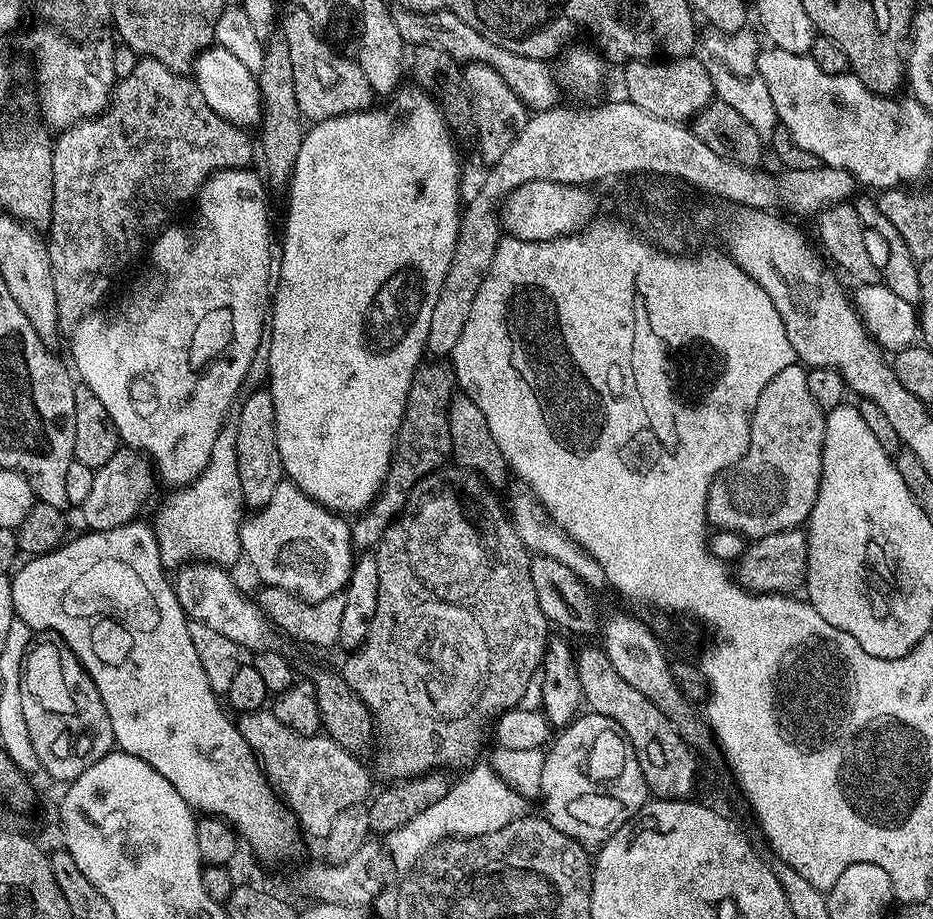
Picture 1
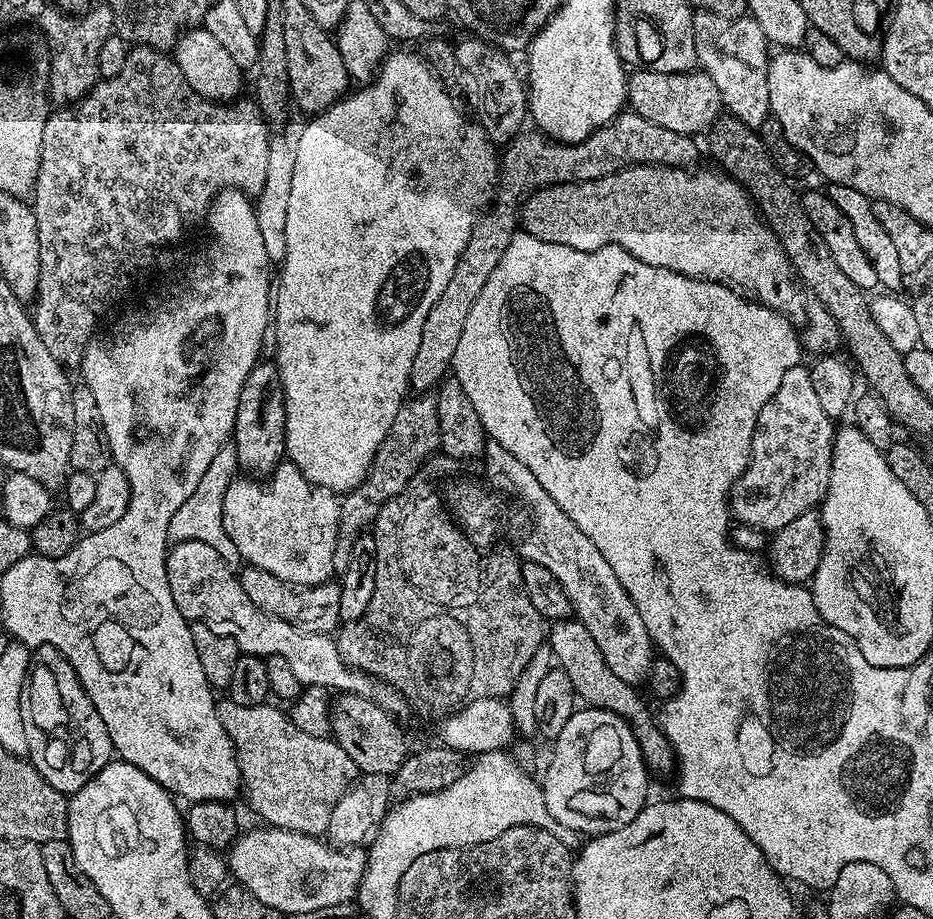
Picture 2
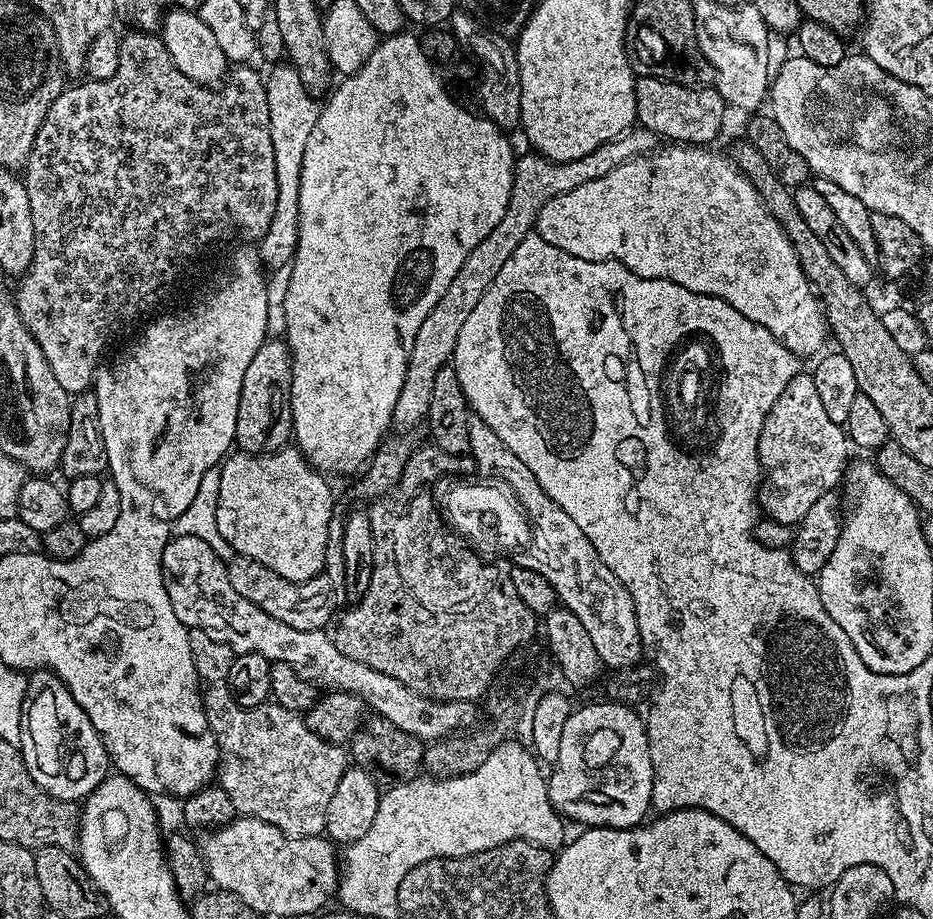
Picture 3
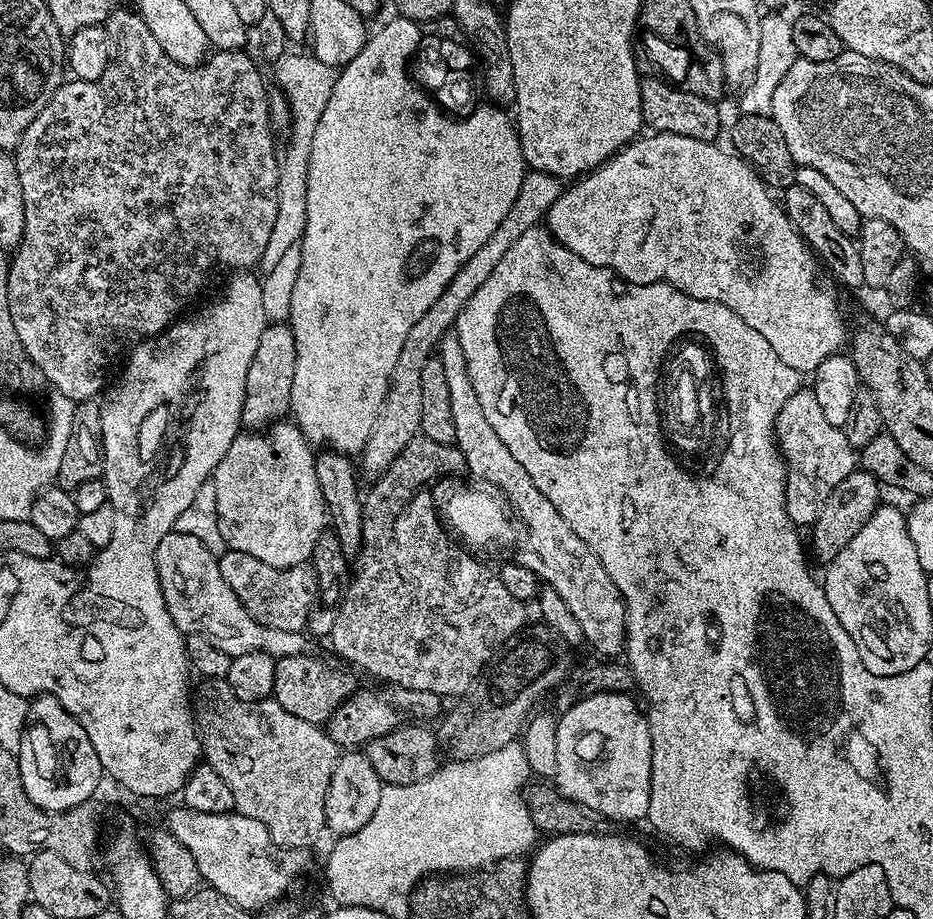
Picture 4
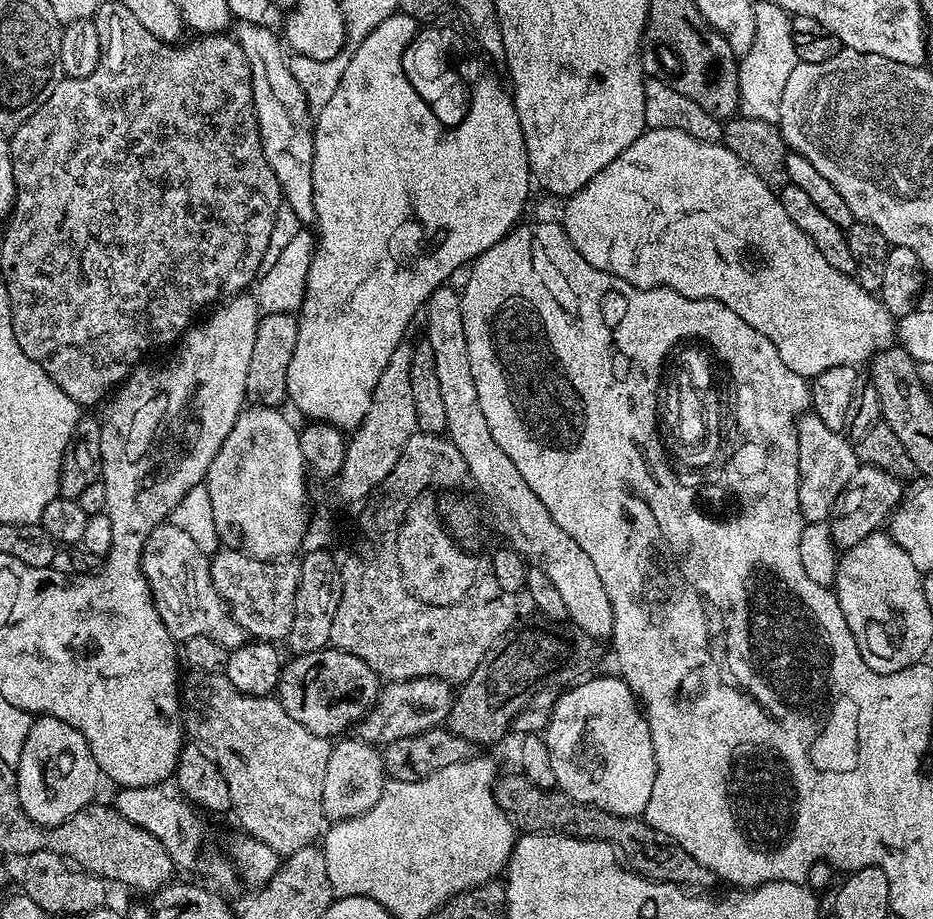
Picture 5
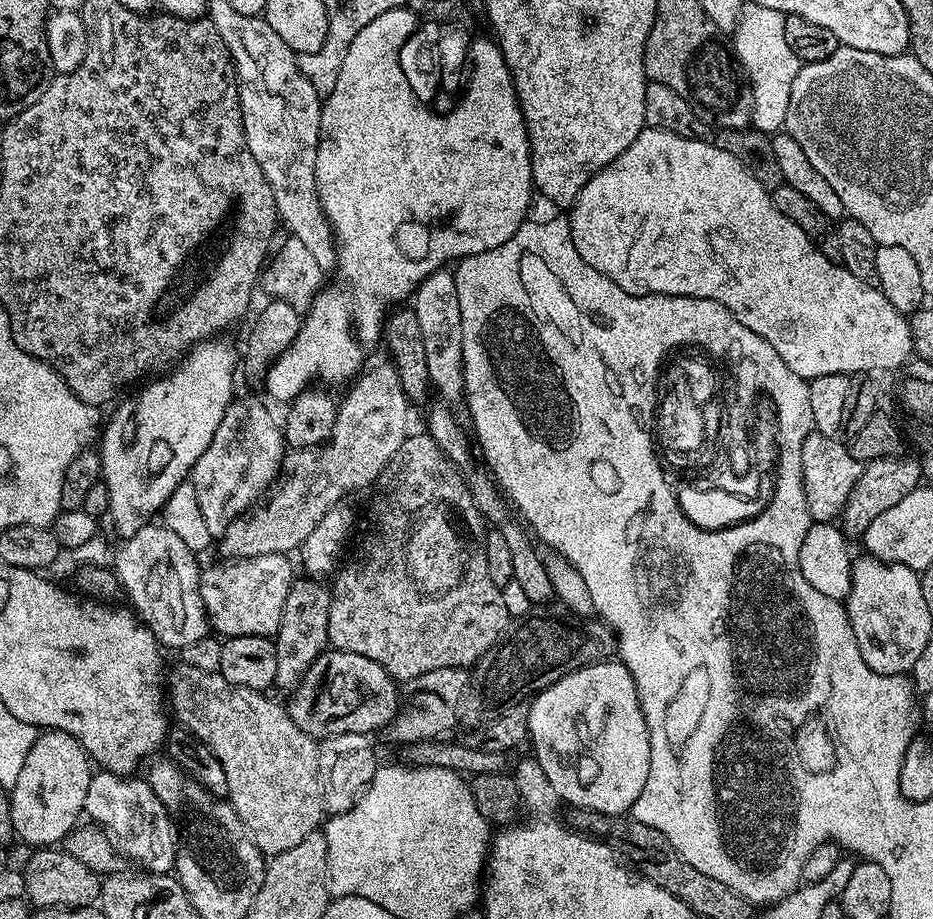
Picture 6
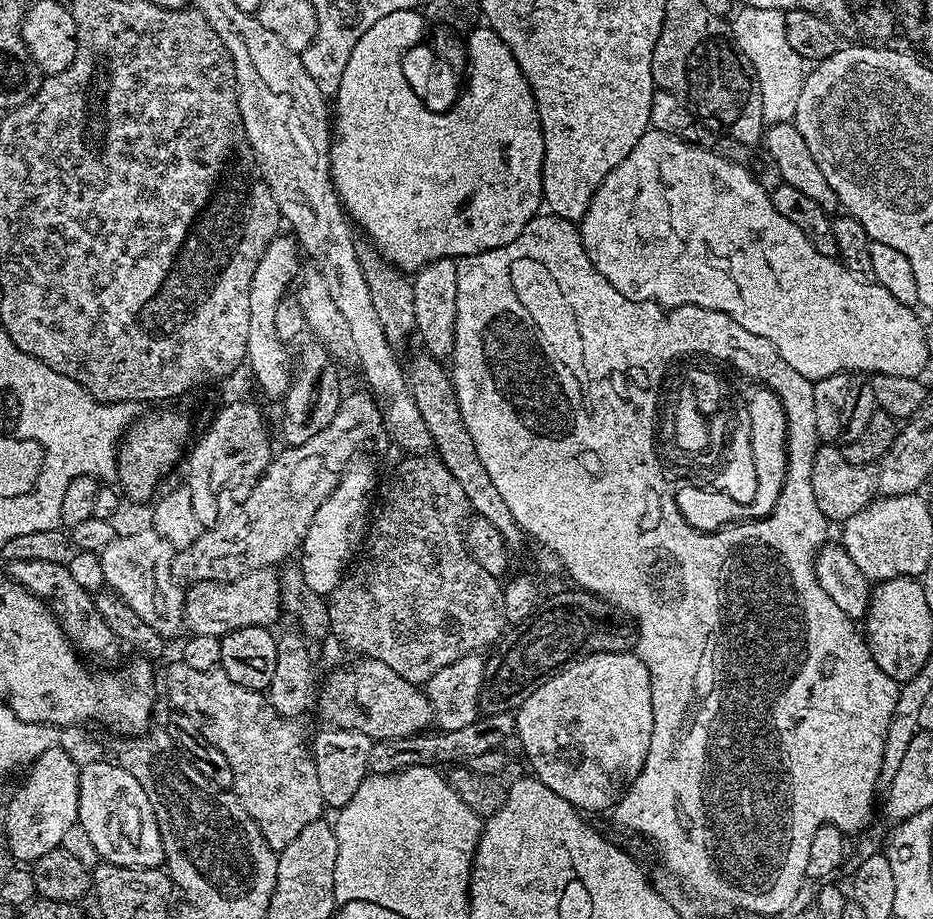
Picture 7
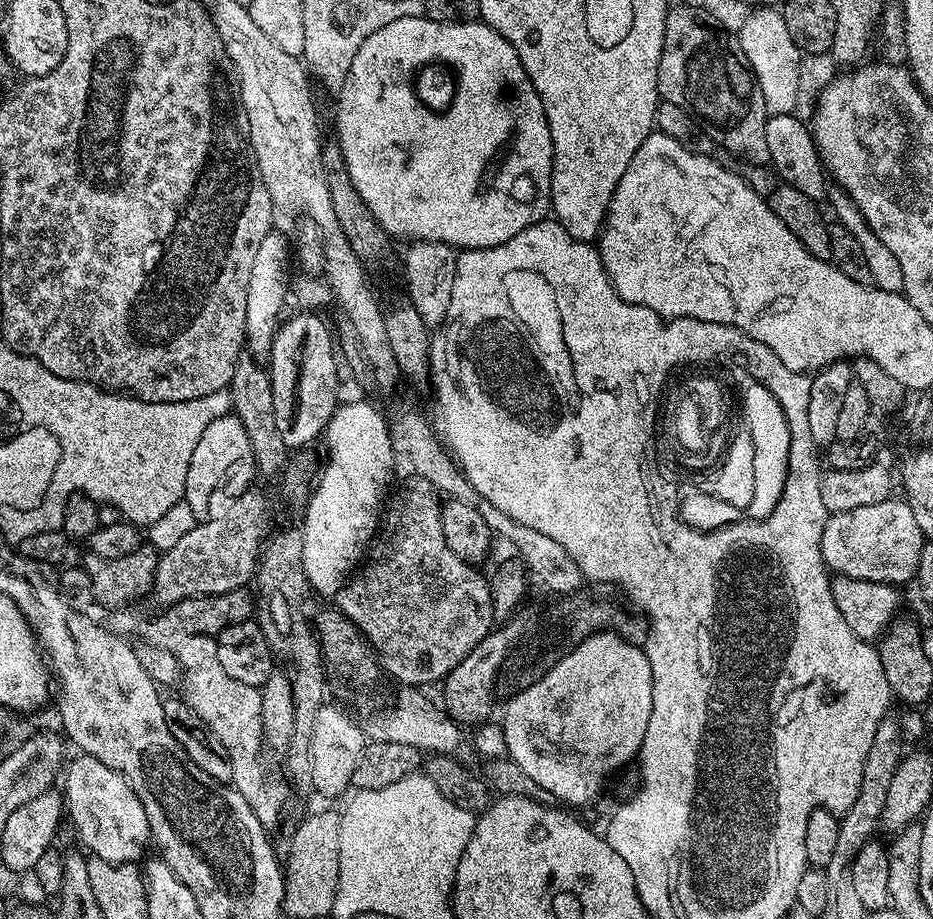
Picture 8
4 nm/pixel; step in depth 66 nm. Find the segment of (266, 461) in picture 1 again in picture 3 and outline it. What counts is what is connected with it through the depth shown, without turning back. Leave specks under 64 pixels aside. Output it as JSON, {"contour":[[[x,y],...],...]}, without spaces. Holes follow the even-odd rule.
{"contour":[[[265,339],[258,354],[250,362],[242,378],[242,394],[238,398],[236,444],[239,451],[259,454],[276,452],[293,439],[292,434],[292,355],[283,339]]]}

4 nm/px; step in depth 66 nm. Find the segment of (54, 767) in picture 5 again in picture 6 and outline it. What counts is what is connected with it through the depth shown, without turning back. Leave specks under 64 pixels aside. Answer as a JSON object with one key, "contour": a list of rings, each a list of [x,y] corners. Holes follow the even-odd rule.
{"contour":[[[41,731],[34,746],[30,746],[30,754],[26,754],[26,766],[22,766],[18,782],[10,790],[13,833],[17,837],[21,836],[26,843],[32,844],[31,846],[59,845],[68,833],[77,827],[79,820],[76,819],[84,812],[86,792],[90,790],[93,775],[94,768],[90,763],[90,757],[75,738],[65,732]]]}

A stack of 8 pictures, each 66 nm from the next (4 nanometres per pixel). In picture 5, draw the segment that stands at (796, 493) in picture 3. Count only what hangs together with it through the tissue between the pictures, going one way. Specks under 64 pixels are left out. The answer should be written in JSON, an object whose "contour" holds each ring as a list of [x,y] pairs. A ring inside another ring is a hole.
{"contour":[[[805,414],[796,421],[798,434],[798,502],[807,523],[822,523],[831,517],[837,498],[856,479],[858,461],[853,441],[844,432],[835,432],[814,414]]]}

